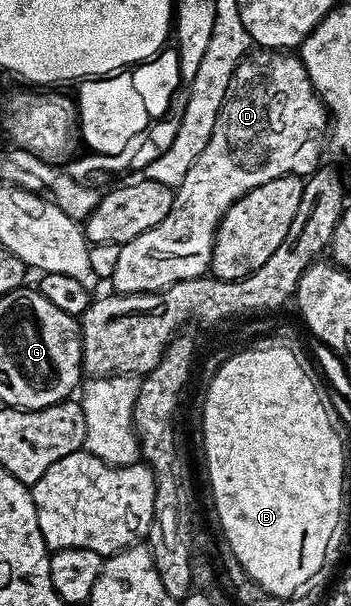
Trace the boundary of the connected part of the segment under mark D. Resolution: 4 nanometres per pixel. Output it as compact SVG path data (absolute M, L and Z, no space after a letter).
M252 49L246 58L239 61L237 68L233 72L233 80L229 80L229 89L225 91L225 100L221 100L221 112L217 112L217 124L213 124L213 136L209 136L209 144L205 144L201 156L197 156L197 160L193 160L193 168L189 168L189 172L185 172L185 180L181 180L181 184L175 190L173 208L169 208L169 216L165 216L165 220L161 220L161 224L141 232L141 236L137 236L133 240L120 245L119 255L117 256L117 268L113 268L113 276L109 279L109 286L112 286L110 289L117 294L153 293L156 290L169 288L170 285L177 284L178 281L204 277L208 273L211 264L211 249L215 243L215 230L219 226L219 221L225 216L227 209L241 196L245 196L245 192L249 192L269 180L280 178L286 174L297 174L300 176L314 174L321 166L319 157L323 154L325 135L328 130L329 111L313 88L313 84L305 72L303 62L299 59L298 53L285 50Z

